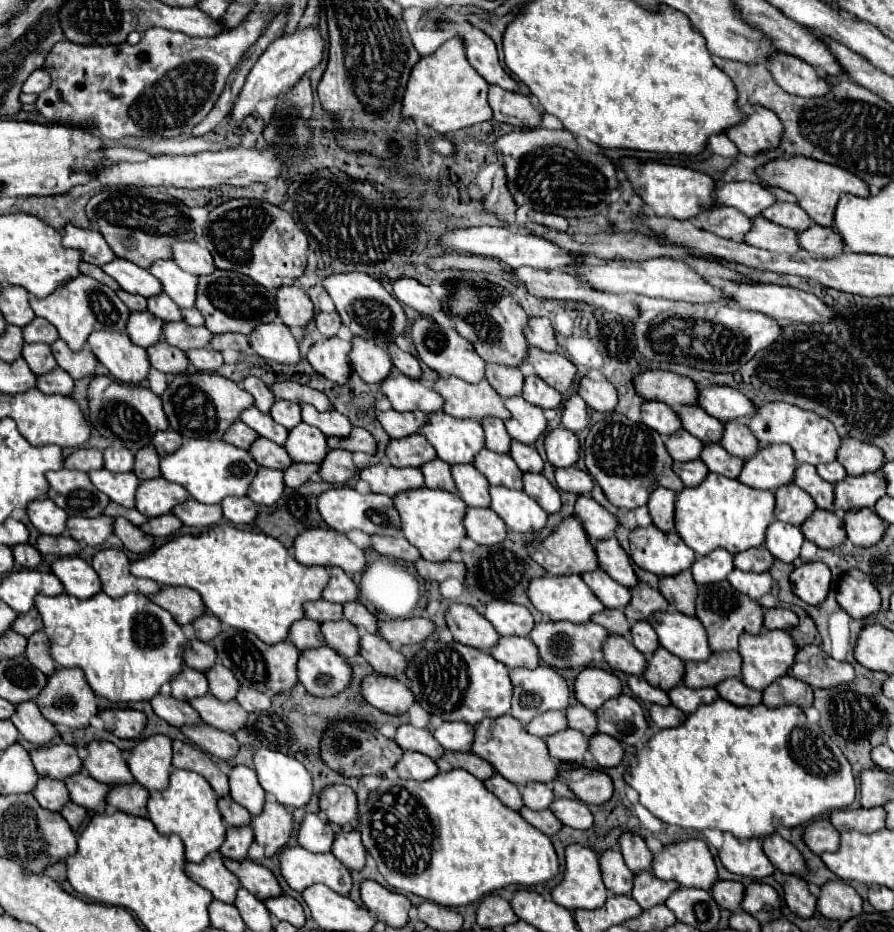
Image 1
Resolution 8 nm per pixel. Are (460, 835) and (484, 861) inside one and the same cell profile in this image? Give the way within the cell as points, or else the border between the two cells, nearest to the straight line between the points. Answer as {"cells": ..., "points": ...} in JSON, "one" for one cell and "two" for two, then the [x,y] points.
{"cells":"one","points":[[473,847]]}

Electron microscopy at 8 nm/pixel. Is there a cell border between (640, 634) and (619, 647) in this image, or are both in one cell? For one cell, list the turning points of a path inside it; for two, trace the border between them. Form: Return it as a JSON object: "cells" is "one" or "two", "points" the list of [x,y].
{"cells":"two","points":[[630,639],[630,641],[633,642],[633,644],[635,645],[635,648],[637,648],[639,652],[642,652],[648,659]]}

